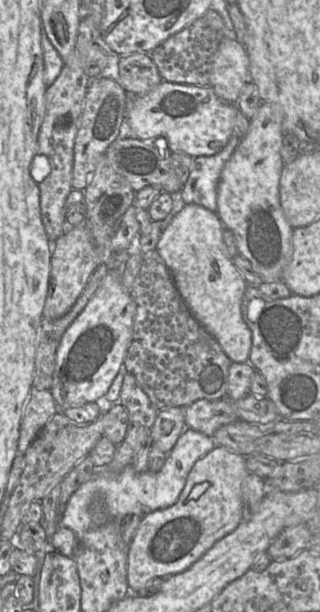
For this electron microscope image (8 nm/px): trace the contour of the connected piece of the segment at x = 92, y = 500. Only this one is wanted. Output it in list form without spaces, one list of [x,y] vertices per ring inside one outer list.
[[[186,428],[167,454],[163,467],[157,472],[137,472],[126,466],[115,476],[92,477],[83,483],[68,500],[58,528],[71,529],[79,544],[85,533],[110,522],[122,522],[131,514],[141,517],[158,509],[174,505],[182,492],[187,477],[197,460],[213,450],[217,444],[212,436]]]

